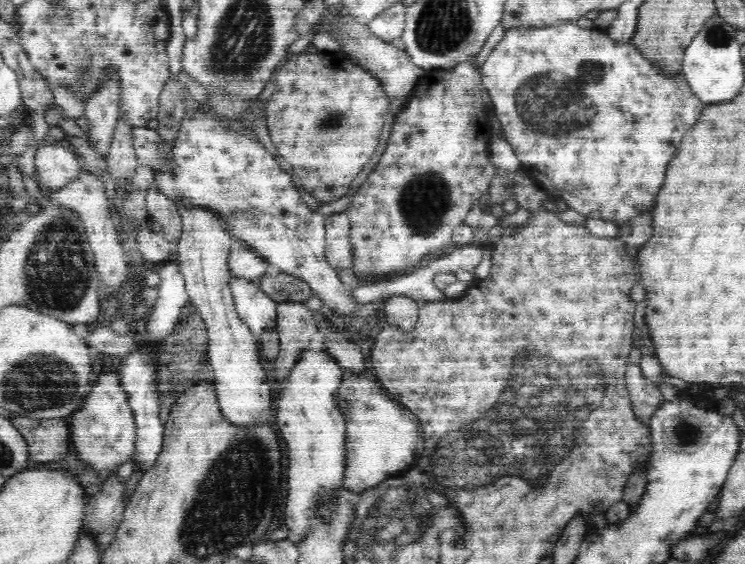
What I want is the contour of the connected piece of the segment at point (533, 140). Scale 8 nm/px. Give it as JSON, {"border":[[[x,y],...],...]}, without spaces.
{"border":[[[561,21],[545,27],[522,27],[505,31],[503,38],[482,63],[481,81],[483,87],[488,90],[491,100],[489,105],[500,121],[503,137],[523,164],[519,170],[539,183],[549,197],[566,202],[568,208],[573,208],[587,219],[611,220],[618,227],[626,220],[638,216],[642,206],[646,206],[644,210],[648,210],[648,204],[650,210],[654,208],[654,192],[658,192],[658,188],[662,188],[662,180],[666,180],[666,164],[670,164],[670,156],[674,156],[678,144],[682,142],[682,136],[686,136],[688,130],[696,124],[706,105],[692,92],[682,72],[667,74],[663,66],[652,63],[634,41],[620,42],[596,30],[580,30],[576,21]]]}

